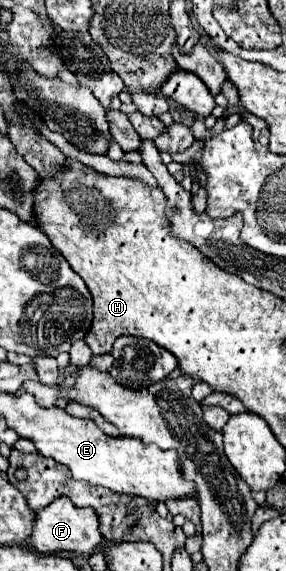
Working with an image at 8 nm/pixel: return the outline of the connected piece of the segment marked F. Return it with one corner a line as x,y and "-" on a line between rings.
61,496
37,512
37,518
33,524
33,534
31,534
29,542
35,550
39,550
43,554
53,554
53,552
93,554
101,548
101,544
105,540
99,526
101,526
101,522
93,508
77,508
71,504
69,498

